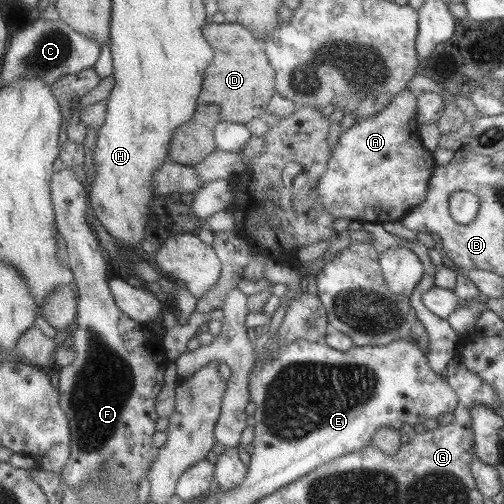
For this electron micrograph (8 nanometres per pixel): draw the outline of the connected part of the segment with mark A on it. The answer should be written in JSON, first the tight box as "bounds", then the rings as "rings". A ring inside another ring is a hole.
{"bounds":[317,88,435,224],"rings":[[[405,88],[385,108],[355,120],[351,127],[340,132],[339,139],[330,149],[327,167],[317,181],[317,200],[326,214],[335,219],[382,224],[400,221],[413,206],[425,200],[427,183],[435,164],[432,151],[427,150],[418,137],[418,125],[415,121],[416,94]]]}

